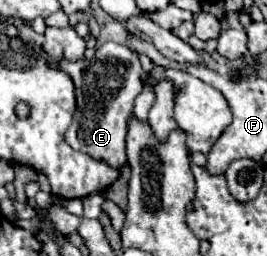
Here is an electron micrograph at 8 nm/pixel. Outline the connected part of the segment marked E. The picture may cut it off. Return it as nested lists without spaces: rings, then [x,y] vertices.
[[[101,45],[95,53],[95,59],[87,61],[79,59],[75,63],[71,61],[61,61],[59,65],[73,81],[75,85],[75,99],[77,99],[77,111],[73,115],[73,123],[65,135],[65,141],[79,153],[89,155],[95,161],[103,161],[113,169],[123,169],[125,167],[125,133],[127,133],[127,121],[129,115],[133,111],[133,101],[137,97],[137,93],[143,89],[143,67],[137,59],[137,55],[123,45]]]

